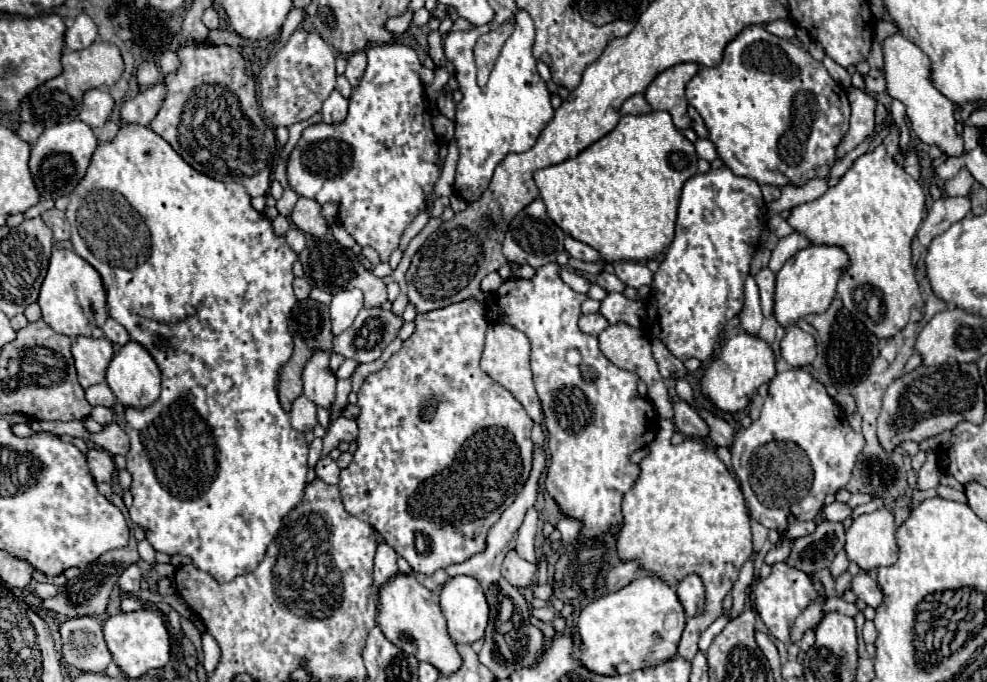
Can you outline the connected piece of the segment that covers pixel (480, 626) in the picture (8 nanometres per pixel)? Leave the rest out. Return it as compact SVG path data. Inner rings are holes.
M451 577L441 589L439 607L453 643L483 639L489 621L489 605L475 577Z

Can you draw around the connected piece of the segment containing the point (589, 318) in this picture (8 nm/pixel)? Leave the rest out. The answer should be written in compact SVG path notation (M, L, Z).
M595 313L595 315L583 315L579 319L581 331L583 333L589 333L589 335L599 335L607 325L609 325L607 319L603 315L599 315L599 313Z

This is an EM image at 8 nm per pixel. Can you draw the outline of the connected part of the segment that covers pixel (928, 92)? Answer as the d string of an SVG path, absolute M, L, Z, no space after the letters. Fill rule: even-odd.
M895 33L883 41L885 55L885 79L887 91L893 99L905 103L907 117L911 121L911 129L925 145L935 145L947 157L965 155L963 137L957 133L955 117L953 117L953 101L949 101L929 79L929 57L903 35Z

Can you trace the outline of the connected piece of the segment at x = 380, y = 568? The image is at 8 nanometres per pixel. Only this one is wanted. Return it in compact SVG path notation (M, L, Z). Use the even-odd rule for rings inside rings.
M381 541L377 545L377 553L375 553L375 583L373 587L381 587L383 583L387 583L389 577L393 577L393 573L397 573L397 553L391 545L387 545L385 541Z

